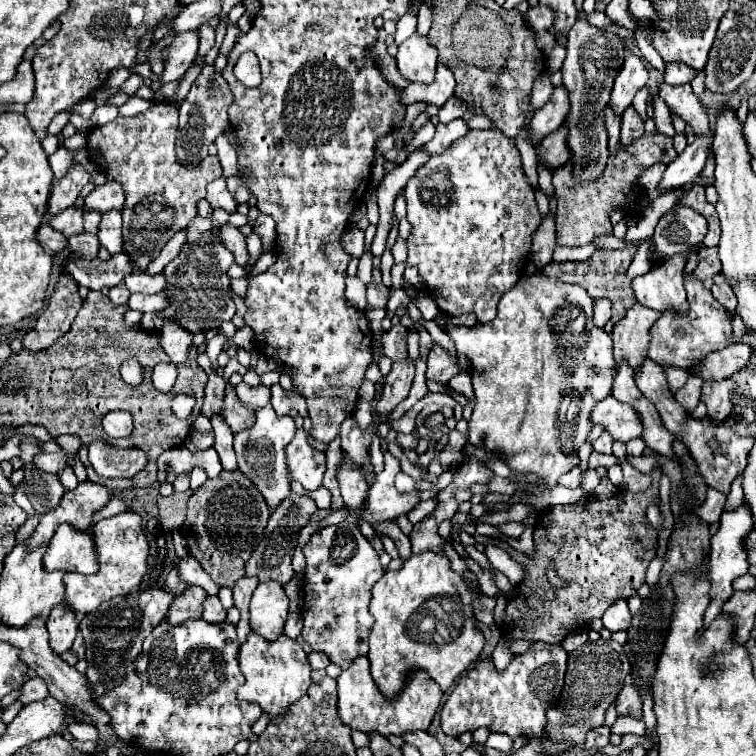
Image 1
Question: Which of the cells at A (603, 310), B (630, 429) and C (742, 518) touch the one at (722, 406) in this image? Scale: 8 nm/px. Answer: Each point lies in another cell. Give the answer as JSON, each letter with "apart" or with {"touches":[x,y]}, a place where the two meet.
{"A":"apart","B":"apart","C":"apart"}

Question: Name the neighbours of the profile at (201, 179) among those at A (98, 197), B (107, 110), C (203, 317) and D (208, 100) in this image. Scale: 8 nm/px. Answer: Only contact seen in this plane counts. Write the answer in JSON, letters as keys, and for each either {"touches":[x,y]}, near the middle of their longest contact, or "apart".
{"A":{"touches":[122,189]},"B":{"touches":[108,122]},"C":{"touches":[189,221]},"D":{"touches":[175,145]}}

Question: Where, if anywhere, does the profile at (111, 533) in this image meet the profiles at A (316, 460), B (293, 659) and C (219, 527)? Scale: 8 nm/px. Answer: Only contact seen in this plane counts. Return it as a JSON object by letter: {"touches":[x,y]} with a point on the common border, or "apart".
{"A":"apart","B":"apart","C":"apart"}

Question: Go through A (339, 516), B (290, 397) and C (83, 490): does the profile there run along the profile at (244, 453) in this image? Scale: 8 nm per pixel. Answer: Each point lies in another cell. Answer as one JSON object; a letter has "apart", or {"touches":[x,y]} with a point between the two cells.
{"A":"apart","B":{"touches":[279,413]},"C":"apart"}

